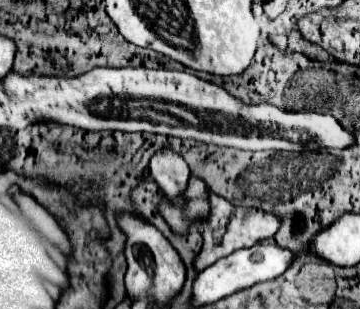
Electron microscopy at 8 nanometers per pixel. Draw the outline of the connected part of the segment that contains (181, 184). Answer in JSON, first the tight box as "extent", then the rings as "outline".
{"extent":[149,149,191,207],"outline":[[[163,149],[157,155],[153,155],[149,173],[153,181],[161,187],[165,199],[171,199],[175,205],[181,205],[181,207],[185,205],[183,191],[187,189],[191,171],[183,157],[179,157],[169,149]]]}

